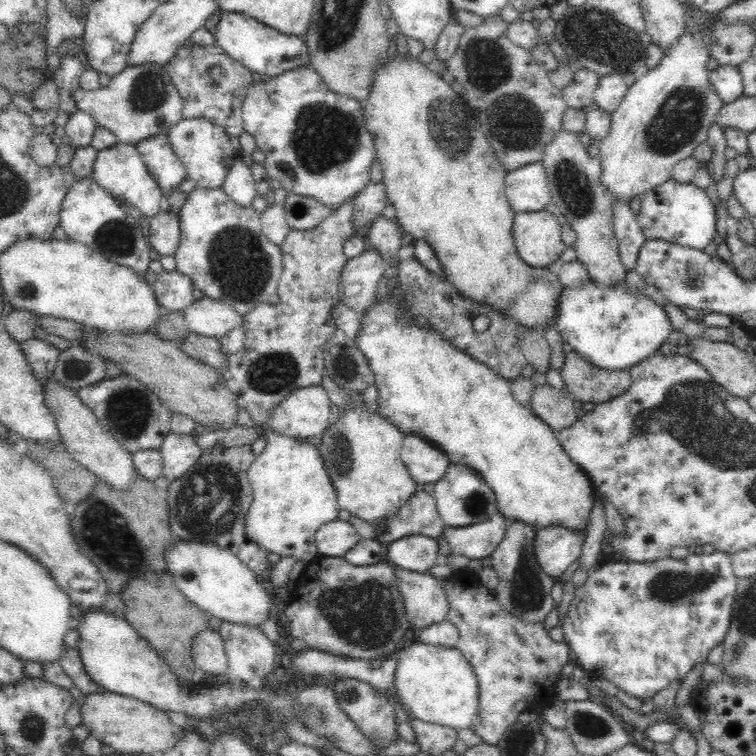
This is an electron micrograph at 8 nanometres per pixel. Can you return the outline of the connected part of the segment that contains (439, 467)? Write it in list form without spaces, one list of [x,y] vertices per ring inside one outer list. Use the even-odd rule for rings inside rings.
[[[405,433],[401,458],[416,484],[435,483],[446,474],[450,458],[428,440]]]

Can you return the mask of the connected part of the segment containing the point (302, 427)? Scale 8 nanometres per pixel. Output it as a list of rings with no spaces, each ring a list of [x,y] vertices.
[[[324,385],[298,388],[290,392],[278,408],[270,410],[270,420],[260,427],[304,439],[320,436],[332,424],[330,404]]]

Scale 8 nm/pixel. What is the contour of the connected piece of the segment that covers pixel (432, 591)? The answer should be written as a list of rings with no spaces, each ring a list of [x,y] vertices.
[[[394,570],[397,590],[404,597],[406,615],[410,624],[418,628],[426,628],[434,623],[446,620],[450,610],[450,601],[446,597],[443,579],[436,578],[430,572],[414,572],[411,570]]]

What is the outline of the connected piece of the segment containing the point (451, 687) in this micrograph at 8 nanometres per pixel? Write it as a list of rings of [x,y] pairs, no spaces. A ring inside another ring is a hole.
[[[418,641],[408,648],[398,650],[395,655],[399,660],[395,673],[395,691],[400,696],[400,703],[408,708],[414,718],[453,729],[457,734],[461,730],[472,730],[479,722],[479,683],[470,661],[466,660],[460,650],[456,647],[446,648]]]

